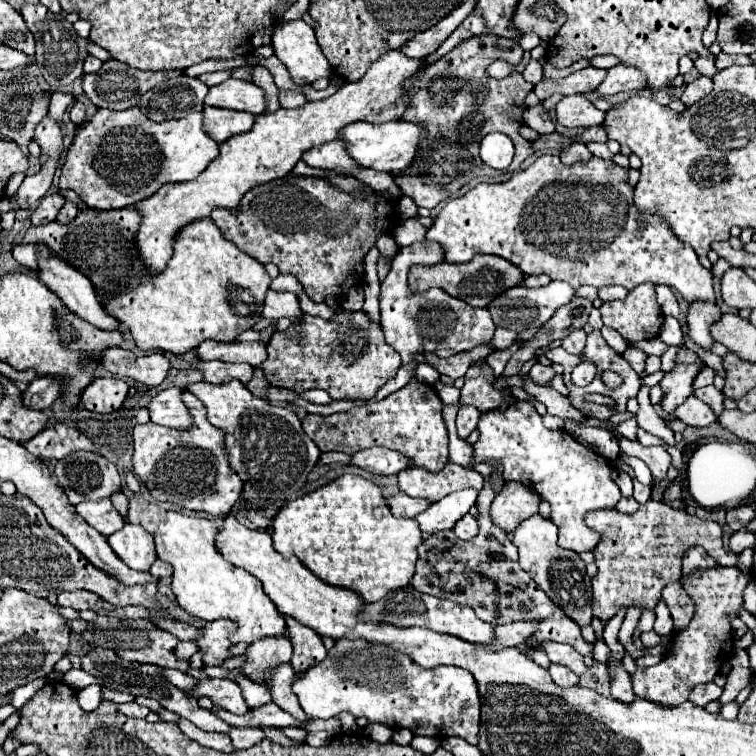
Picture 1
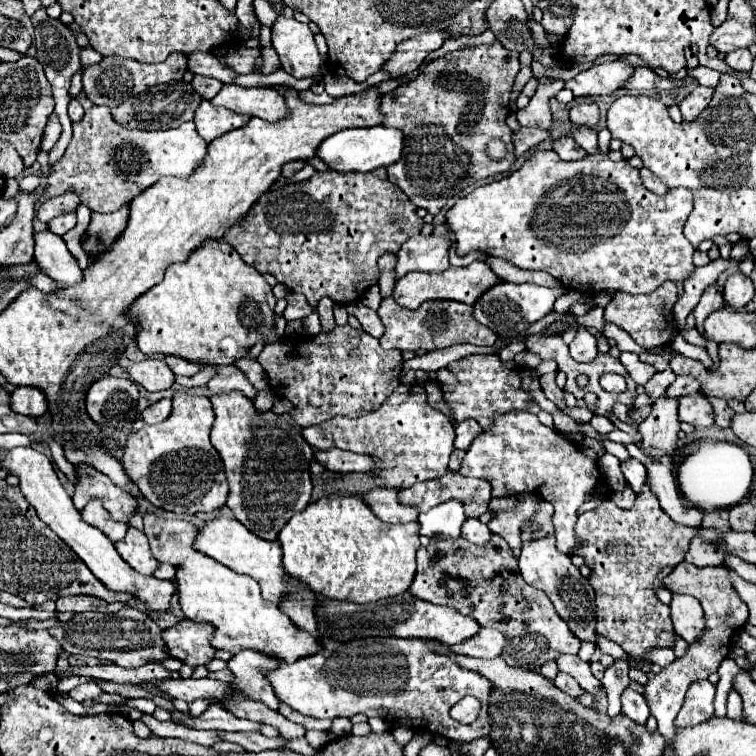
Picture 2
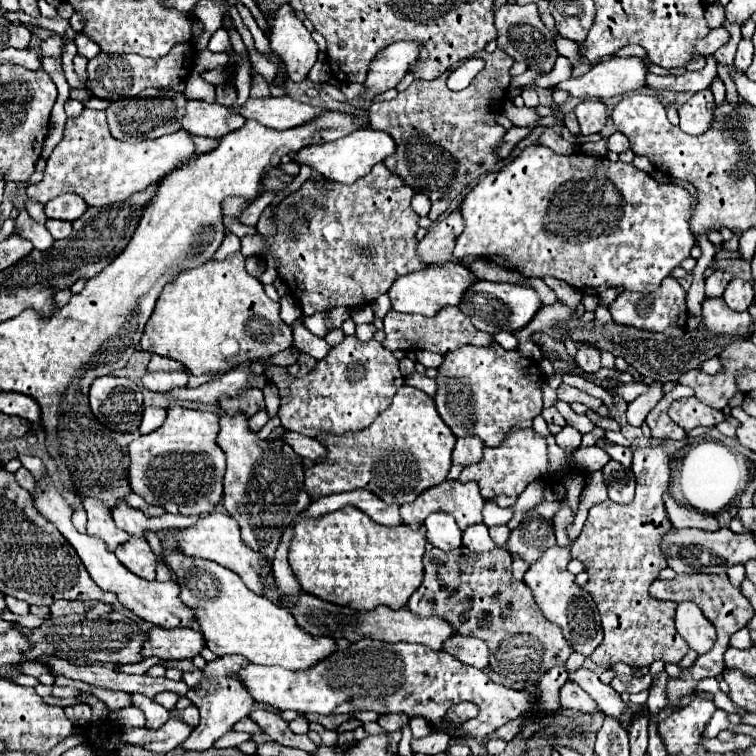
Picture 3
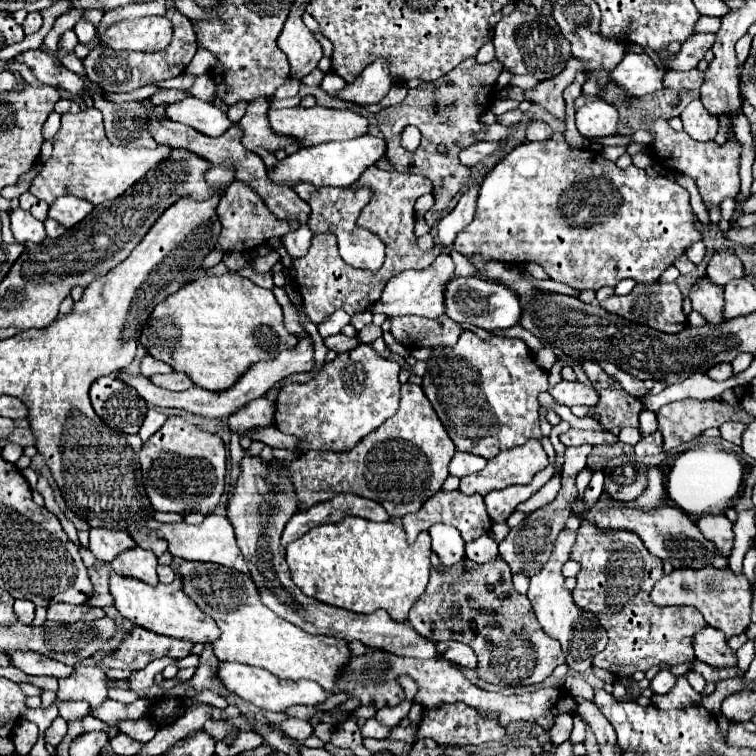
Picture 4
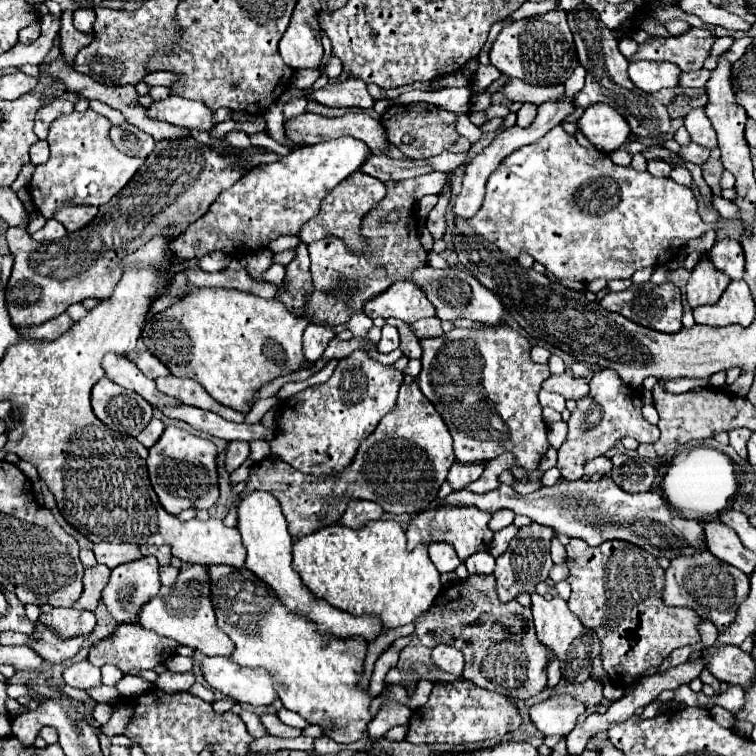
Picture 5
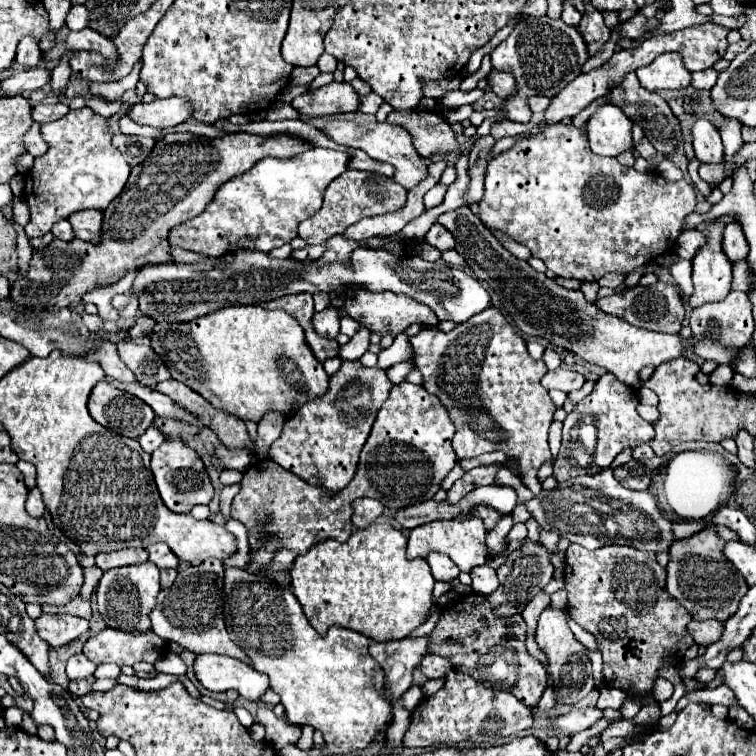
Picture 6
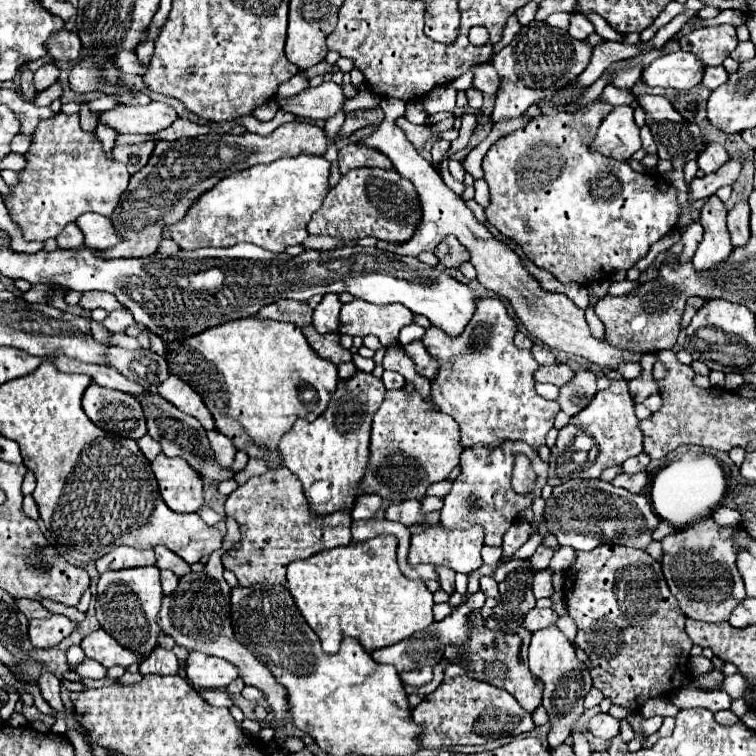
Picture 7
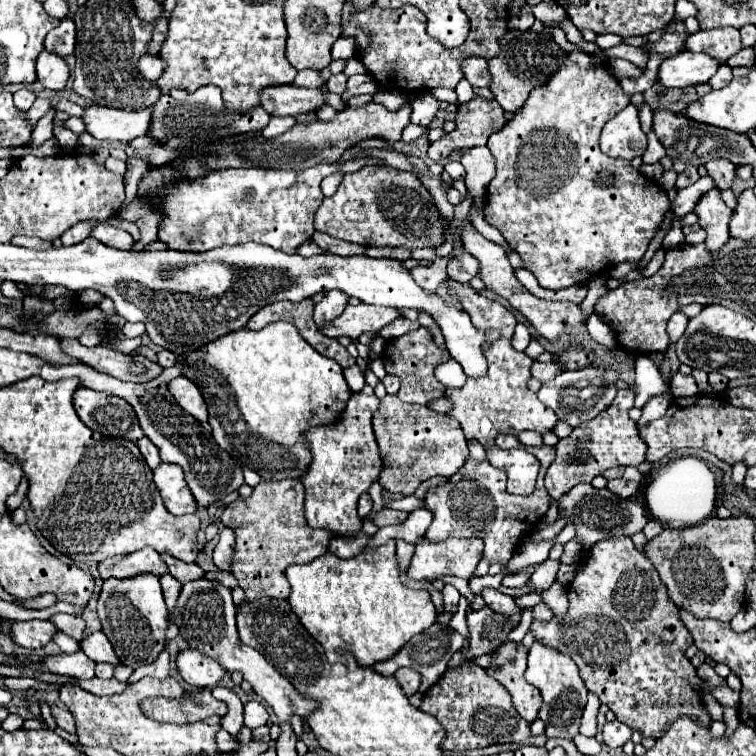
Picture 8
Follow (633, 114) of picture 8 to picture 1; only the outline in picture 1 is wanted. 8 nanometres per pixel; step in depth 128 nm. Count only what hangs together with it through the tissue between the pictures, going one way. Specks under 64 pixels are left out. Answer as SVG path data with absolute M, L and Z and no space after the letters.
M582 94L564 96L556 106L558 122L566 128L588 128L604 122L604 112L600 112L590 100Z

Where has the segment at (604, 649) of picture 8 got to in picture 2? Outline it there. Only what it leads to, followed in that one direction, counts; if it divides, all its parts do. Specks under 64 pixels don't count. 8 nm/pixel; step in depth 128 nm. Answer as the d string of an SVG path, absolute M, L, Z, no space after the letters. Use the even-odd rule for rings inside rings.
M666 394L660 396L656 400L656 404L652 406L650 416L638 426L638 430L642 432L642 448L644 454L650 460L660 460L664 462L668 456L674 454L676 448L676 440L678 440L678 432L680 432L680 420L678 420L678 398L668 398ZM644 482L642 492L636 496L632 508L618 508L610 499L605 499L594 510L584 512L576 522L576 542L578 548L574 554L586 560L586 566L592 570L590 584L596 592L596 632L616 644L620 644L630 656L644 656L652 648L674 648L676 632L670 620L670 606L662 604L654 594L654 574L666 566L676 566L684 560L690 540L698 534L698 528L688 528L670 520L670 516L660 508L654 492L650 492Z

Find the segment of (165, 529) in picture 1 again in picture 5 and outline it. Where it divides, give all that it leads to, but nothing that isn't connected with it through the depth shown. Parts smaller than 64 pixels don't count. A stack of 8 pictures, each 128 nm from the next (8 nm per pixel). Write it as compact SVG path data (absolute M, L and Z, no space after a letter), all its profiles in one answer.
M212 566L210 568L210 580L212 580L212 604L216 610L218 626L230 636L230 640L236 644L234 654L230 660L236 660L240 666L250 668L266 668L274 682L284 688L284 694L278 694L284 708L298 712L308 724L316 724L324 730L328 738L332 738L338 744L350 744L364 736L366 724L372 720L370 714L370 702L372 694L368 688L356 688L360 682L360 676L364 672L364 658L366 658L366 646L368 642L362 636L350 636L350 638L338 638L334 634L320 634L316 630L316 624L312 624L306 616L300 616L298 612L292 612L280 604L278 596L272 594L272 588L268 588L260 578L256 578L246 568L232 568L232 566Z

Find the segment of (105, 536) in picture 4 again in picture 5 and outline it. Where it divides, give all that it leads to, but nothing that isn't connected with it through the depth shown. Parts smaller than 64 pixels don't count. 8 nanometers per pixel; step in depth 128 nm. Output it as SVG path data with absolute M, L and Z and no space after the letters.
M98 542L92 546L92 552L96 554L98 564L108 566L110 570L118 564L126 564L132 560L142 558L142 552L136 544L110 544L110 542Z

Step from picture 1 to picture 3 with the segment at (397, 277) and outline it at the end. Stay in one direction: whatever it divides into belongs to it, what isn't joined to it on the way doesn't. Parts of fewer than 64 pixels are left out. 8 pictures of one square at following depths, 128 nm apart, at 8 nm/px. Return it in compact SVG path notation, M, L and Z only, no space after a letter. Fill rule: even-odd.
M456 208L452 214L448 214L444 220L434 222L422 242L418 242L418 256L428 264L444 264L452 260L452 250L456 244L456 238L464 230L464 220L460 214L460 208ZM448 306L442 308L436 316L424 318L420 314L400 314L390 310L384 318L384 348L388 350L430 350L436 354L446 354L450 350L456 350L464 344L474 344L474 346L486 346L492 344L492 336L488 332L480 332L472 326L472 322L456 308Z

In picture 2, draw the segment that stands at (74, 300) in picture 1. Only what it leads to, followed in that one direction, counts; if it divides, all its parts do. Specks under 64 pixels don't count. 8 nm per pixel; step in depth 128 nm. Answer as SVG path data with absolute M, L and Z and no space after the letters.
M44 230L36 232L34 240L36 240L34 260L40 264L44 274L48 274L56 284L60 284L60 288L68 288L82 282L82 270L76 258L68 252L62 236Z

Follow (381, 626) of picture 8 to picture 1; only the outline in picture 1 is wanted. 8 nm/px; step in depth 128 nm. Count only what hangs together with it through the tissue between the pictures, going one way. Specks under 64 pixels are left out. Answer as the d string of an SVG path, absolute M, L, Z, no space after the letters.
M344 474L316 492L290 500L278 512L272 524L274 548L284 558L296 556L330 586L352 590L366 604L378 602L384 594L410 584L418 558L416 548L422 542L416 520L394 518L384 502L374 482Z

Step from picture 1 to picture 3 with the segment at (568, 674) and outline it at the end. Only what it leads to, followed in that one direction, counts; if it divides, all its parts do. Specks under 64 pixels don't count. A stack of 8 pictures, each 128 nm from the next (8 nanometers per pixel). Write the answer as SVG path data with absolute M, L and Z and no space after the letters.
M570 680L560 690L560 706L564 710L580 710L586 714L598 712L598 704L576 682Z

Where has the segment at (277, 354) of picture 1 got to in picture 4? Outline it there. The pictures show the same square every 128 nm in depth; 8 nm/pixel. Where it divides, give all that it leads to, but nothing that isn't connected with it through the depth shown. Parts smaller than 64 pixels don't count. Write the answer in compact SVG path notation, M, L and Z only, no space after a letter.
M360 344L350 352L338 354L334 362L326 362L314 380L284 386L276 400L274 426L300 440L296 454L308 450L348 452L398 410L400 370L398 362L380 358L370 344Z

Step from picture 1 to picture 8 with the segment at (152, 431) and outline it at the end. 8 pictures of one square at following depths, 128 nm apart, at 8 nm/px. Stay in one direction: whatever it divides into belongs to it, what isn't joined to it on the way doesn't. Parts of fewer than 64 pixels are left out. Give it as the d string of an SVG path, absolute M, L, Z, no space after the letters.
M160 464L154 470L154 484L170 514L196 512L194 496L184 480L184 472L176 464Z

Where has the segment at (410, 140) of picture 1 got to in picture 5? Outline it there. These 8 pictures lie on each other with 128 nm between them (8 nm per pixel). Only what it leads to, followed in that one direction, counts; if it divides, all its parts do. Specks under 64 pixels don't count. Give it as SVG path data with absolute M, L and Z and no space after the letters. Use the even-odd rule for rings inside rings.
M344 136L296 148L272 164L260 164L244 174L232 188L220 192L212 208L174 238L170 250L182 260L202 258L216 250L232 258L242 258L266 248L278 236L296 236L300 226L318 214L320 200L340 184L340 180L360 170L368 156L370 150L364 142ZM196 240L200 252L196 252Z

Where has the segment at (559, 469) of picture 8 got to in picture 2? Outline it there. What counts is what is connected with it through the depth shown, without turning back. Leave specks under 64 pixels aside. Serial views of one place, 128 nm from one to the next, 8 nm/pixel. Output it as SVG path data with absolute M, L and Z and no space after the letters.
M578 328L576 338L570 342L570 354L576 362L586 362L586 360L594 360L598 350L596 350L596 338L584 328Z

